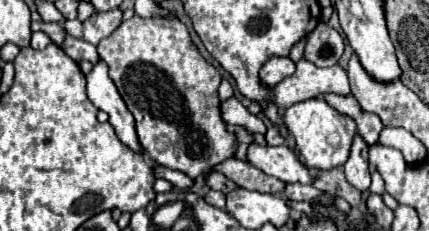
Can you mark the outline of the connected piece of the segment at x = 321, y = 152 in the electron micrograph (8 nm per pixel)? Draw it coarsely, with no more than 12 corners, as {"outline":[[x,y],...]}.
{"outline":[[325,100],[285,110],[285,126],[307,168],[349,158],[353,118]]}

